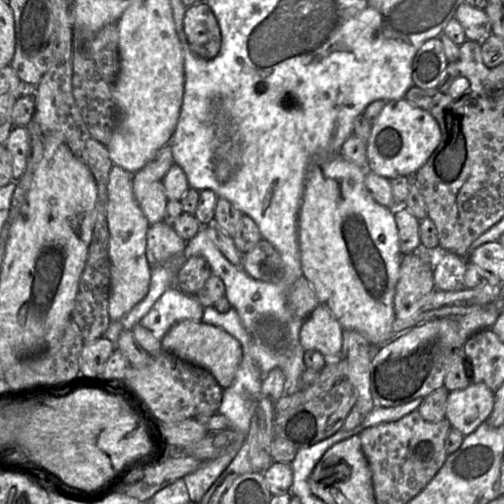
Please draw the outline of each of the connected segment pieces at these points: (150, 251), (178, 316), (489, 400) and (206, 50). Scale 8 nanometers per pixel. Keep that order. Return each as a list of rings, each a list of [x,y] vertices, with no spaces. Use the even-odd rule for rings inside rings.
[[[164,221],[151,224],[147,231],[146,257],[150,268],[163,265],[182,255],[186,241]]]
[[[170,287],[155,302],[139,324],[162,340],[172,326],[183,320],[202,321],[204,307],[196,296],[187,295],[177,287]]]
[[[471,383],[465,389],[449,392],[445,418],[451,428],[463,436],[474,432],[491,415],[494,394],[484,383]]]
[[[205,2],[186,8],[183,29],[191,52],[200,58],[215,58],[221,47],[218,22]]]

